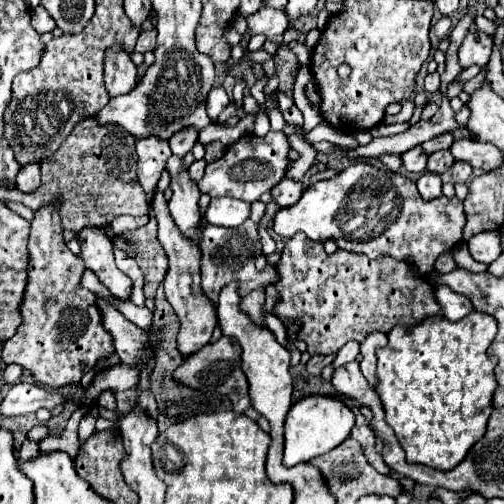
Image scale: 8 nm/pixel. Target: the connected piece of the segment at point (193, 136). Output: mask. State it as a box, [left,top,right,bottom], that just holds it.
[169,128,197,158]

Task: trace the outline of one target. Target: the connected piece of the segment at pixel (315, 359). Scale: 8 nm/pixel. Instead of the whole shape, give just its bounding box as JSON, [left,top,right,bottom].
[305,356,333,376]

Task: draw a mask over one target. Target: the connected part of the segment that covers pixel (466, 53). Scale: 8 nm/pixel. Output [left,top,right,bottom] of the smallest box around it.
[459,32,491,68]

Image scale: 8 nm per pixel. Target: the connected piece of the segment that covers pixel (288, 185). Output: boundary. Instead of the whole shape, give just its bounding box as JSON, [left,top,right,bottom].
[271,180,303,208]

